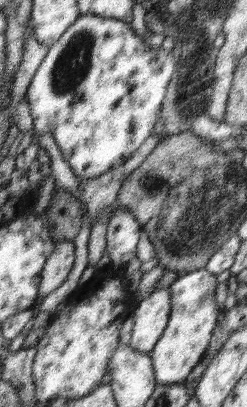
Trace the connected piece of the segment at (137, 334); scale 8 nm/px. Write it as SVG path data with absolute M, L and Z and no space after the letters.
M157 288L137 303L133 312L130 344L135 351L150 353L167 326L171 312L168 288Z

